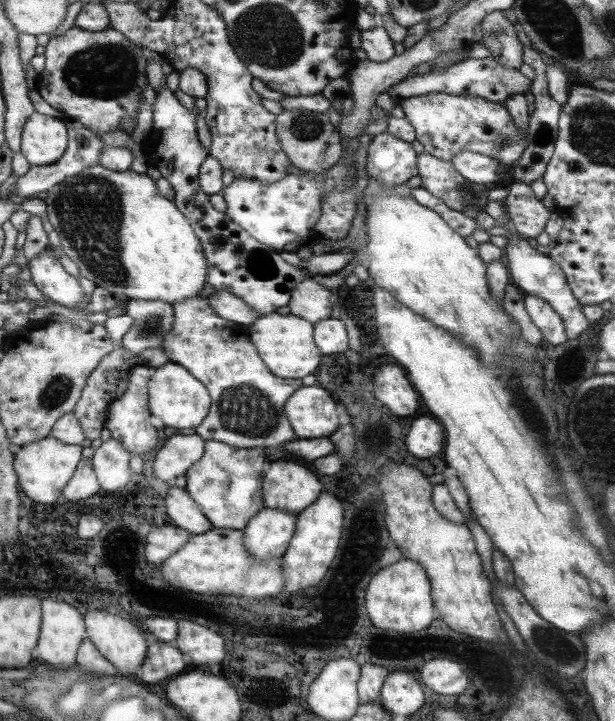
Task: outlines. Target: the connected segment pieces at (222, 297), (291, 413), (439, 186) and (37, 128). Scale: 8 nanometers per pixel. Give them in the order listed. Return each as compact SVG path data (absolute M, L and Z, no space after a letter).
M226 290L215 291L206 299L208 304L214 308L214 312L224 320L249 326L260 317L258 312L254 312L250 308L250 304L242 302L242 298L230 294Z
M320 384L302 385L285 405L295 438L330 438L340 425L336 400Z
M422 153L417 156L416 168L422 177L421 186L443 200L451 209L470 218L485 212L489 188L466 180L450 161Z
M36 112L25 129L23 154L32 166L58 163L70 148L67 120Z

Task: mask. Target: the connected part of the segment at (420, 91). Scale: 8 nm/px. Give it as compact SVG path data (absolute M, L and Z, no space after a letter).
M468 57L464 61L458 61L446 70L429 71L420 75L408 75L397 85L386 90L385 93L392 98L392 101L399 103L401 100L414 96L421 96L428 93L452 93L458 96L478 96L490 102L503 103L509 94L527 94L531 91L533 80L520 73L519 69L504 68L492 57L472 58Z

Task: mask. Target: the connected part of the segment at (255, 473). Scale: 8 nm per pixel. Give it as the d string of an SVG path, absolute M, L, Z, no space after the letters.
M217 440L204 444L204 454L186 471L186 492L216 528L243 530L262 510L262 478L265 478L264 447L236 448Z

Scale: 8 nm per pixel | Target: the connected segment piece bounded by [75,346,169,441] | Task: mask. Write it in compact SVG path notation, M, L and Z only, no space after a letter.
M116 346L109 355L106 355L93 372L93 375L89 377L85 394L80 399L75 410L76 416L78 416L84 427L86 438L91 441L100 438L100 434L102 434L108 418L109 406L112 402L116 401L116 398L120 398L124 394L124 390L128 386L126 380L128 380L129 373L134 366L150 366L150 368L157 370L157 368L164 366L168 361L169 358L166 356L162 347L146 348L144 352L138 352L138 356L134 356L134 352L130 352L122 346Z

